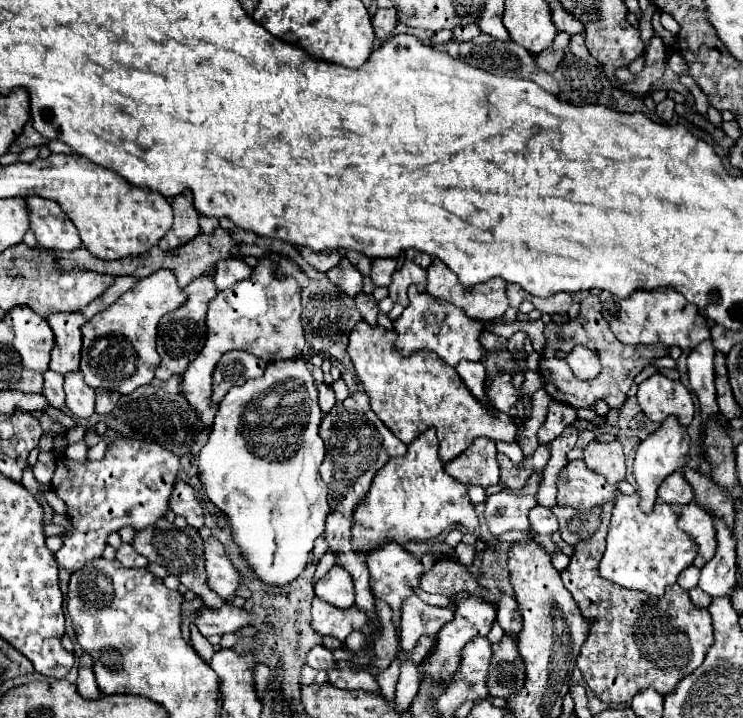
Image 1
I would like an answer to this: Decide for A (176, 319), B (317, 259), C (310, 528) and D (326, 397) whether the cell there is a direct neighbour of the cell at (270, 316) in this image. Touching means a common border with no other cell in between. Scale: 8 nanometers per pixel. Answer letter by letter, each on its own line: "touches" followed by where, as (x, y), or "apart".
A: touches (205, 335)
B: apart
C: touches (285, 359)
D: apart

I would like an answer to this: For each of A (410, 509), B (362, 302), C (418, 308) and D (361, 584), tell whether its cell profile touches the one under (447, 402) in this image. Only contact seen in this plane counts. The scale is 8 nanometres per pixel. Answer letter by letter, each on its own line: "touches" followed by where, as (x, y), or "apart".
A: touches (437, 440)
B: touches (368, 323)
C: touches (437, 354)
D: touches (381, 419)

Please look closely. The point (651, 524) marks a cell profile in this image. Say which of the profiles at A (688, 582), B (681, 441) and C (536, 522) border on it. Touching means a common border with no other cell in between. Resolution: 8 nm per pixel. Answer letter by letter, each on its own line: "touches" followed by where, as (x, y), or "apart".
A: touches (682, 570)
B: touches (641, 509)
C: apart

